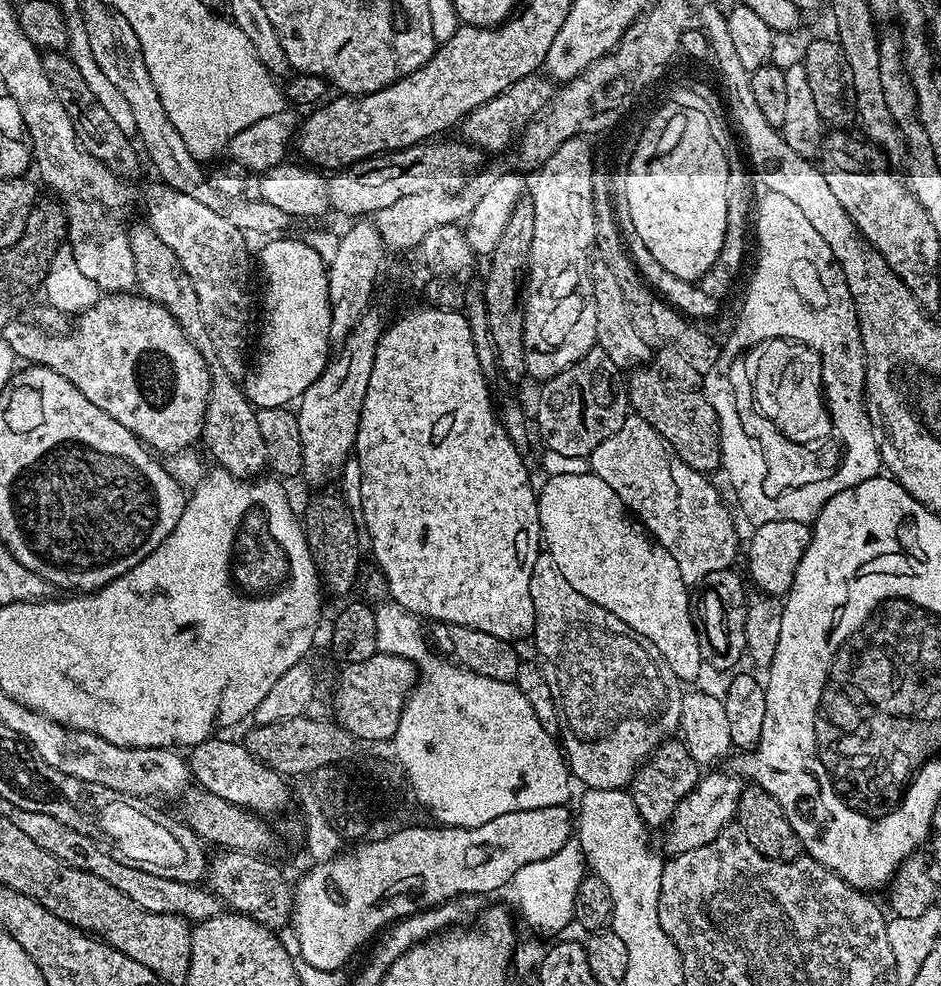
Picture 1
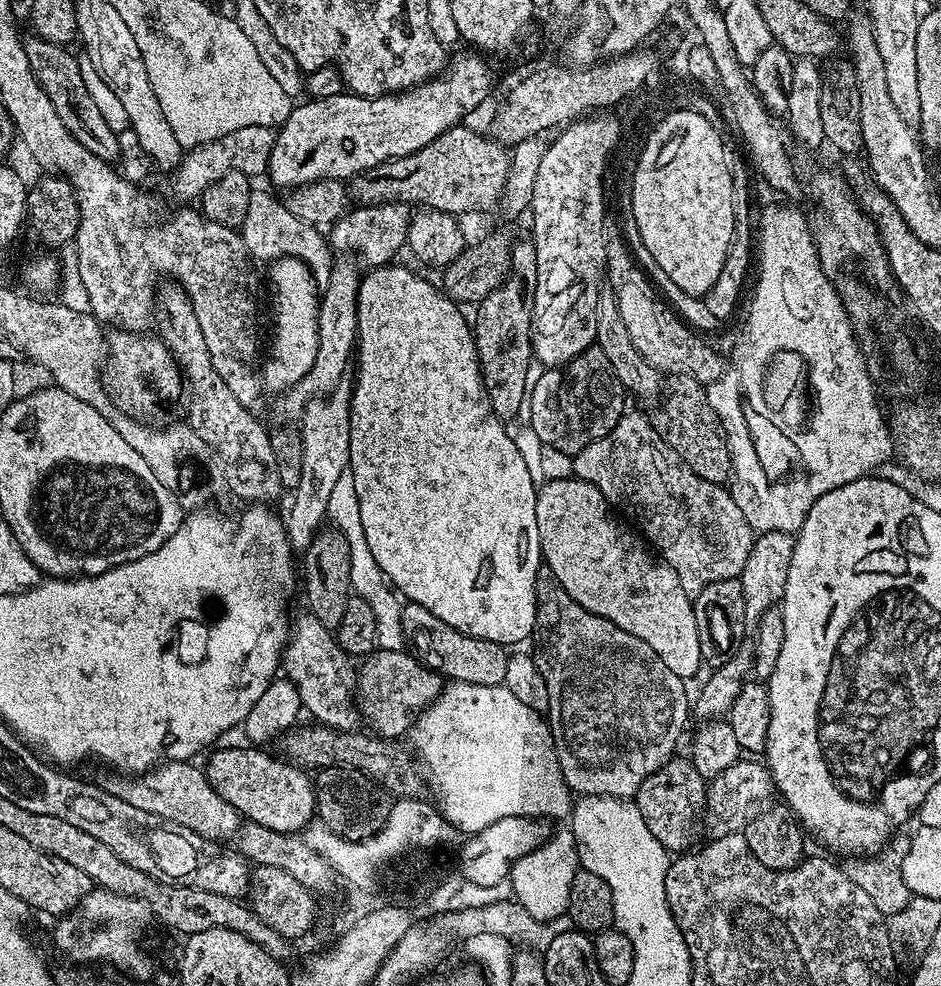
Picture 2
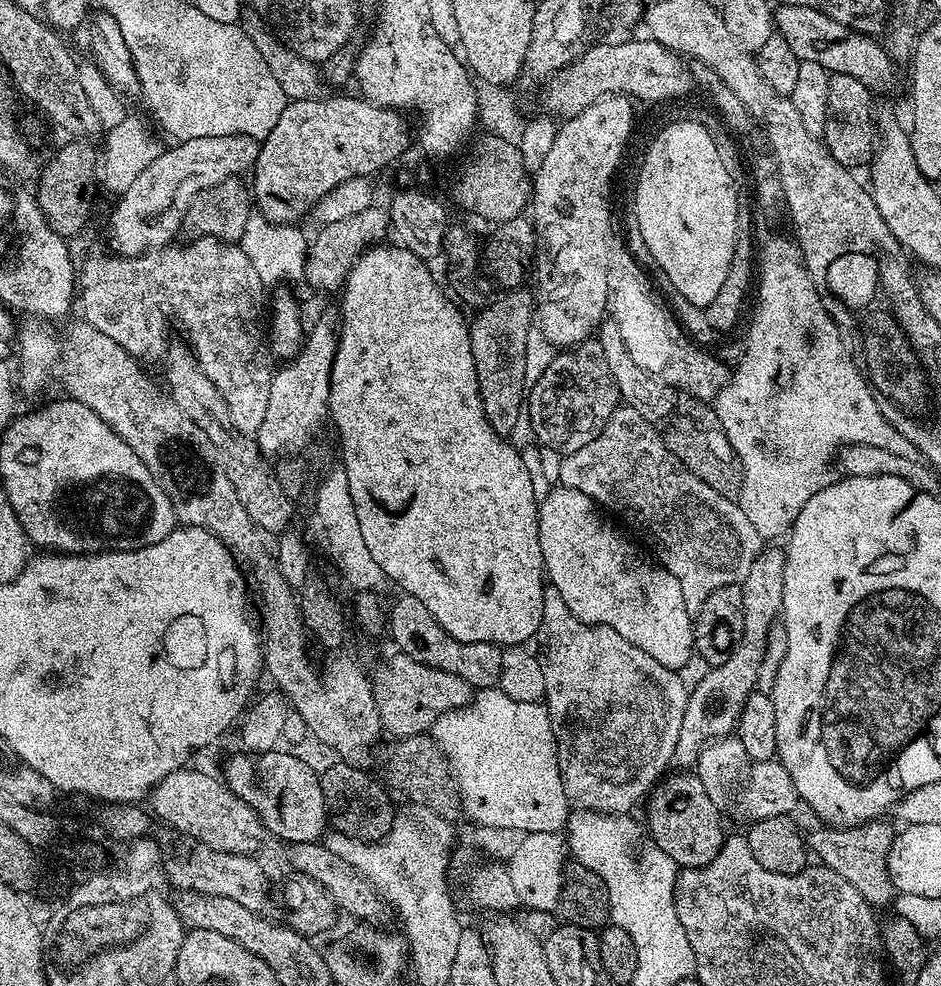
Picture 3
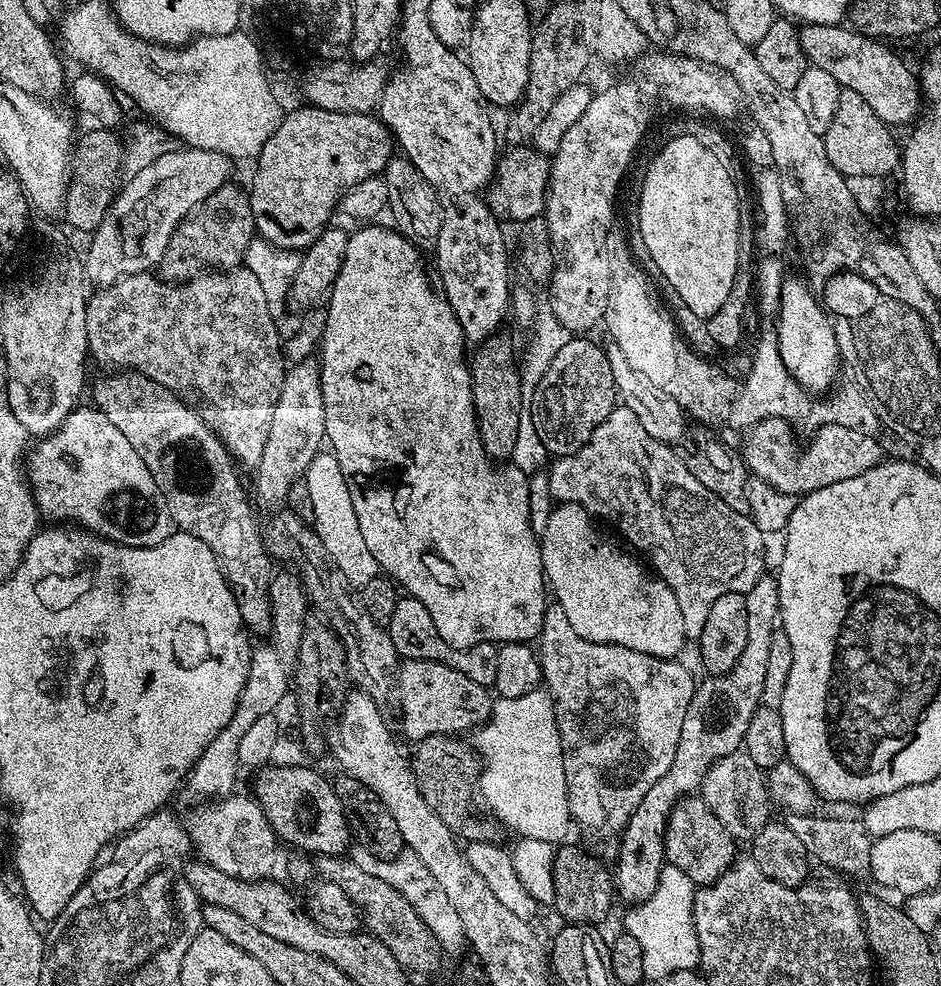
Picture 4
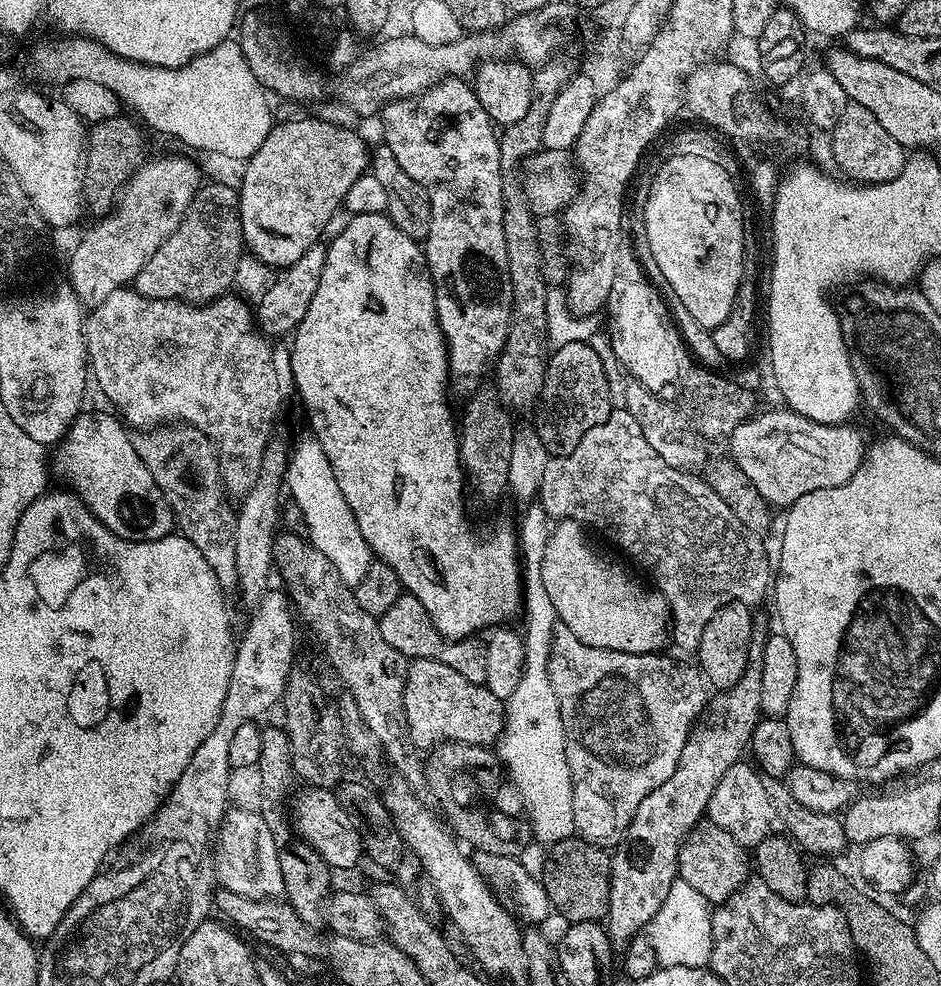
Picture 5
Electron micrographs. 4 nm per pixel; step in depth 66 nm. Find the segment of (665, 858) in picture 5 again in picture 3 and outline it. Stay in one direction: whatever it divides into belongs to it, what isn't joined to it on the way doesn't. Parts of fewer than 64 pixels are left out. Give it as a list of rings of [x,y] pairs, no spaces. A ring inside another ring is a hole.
[[[776,546],[765,547],[758,554],[758,558],[754,558],[754,566],[750,566],[750,574],[746,574],[746,578],[744,579],[743,584],[740,585],[740,589],[742,590],[742,618],[744,619],[744,632],[742,635],[740,635],[740,641],[736,643],[736,648],[730,654],[730,658],[726,662],[709,667],[707,669],[708,673],[706,673],[705,676],[702,677],[696,685],[694,683],[691,685],[688,694],[688,701],[686,702],[686,714],[682,714],[682,730],[678,734],[678,742],[674,746],[674,754],[672,755],[672,764],[675,765],[675,767],[678,766],[677,769],[691,769],[698,762],[698,758],[702,754],[702,750],[704,748],[708,747],[708,745],[711,744],[713,740],[719,740],[729,735],[729,733],[735,729],[736,724],[740,720],[742,710],[746,706],[746,698],[750,698],[750,694],[757,691],[756,683],[758,682],[758,670],[762,670],[762,657],[766,655],[766,638],[770,634],[770,626],[774,621],[781,619],[782,613],[784,611],[784,607],[782,606],[782,598],[784,597],[784,591],[786,590],[786,558],[784,557],[785,549],[783,547],[772,547]]]

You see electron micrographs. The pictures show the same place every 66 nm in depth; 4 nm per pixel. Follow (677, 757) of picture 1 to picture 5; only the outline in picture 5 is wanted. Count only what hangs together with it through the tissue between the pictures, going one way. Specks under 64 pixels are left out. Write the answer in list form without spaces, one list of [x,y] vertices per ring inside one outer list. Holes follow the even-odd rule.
[[[701,822],[689,830],[688,837],[680,843],[676,867],[679,879],[694,886],[694,890],[698,890],[698,894],[702,894],[702,898],[706,898],[712,906],[729,900],[750,879],[749,853],[730,838],[722,826],[711,822]]]

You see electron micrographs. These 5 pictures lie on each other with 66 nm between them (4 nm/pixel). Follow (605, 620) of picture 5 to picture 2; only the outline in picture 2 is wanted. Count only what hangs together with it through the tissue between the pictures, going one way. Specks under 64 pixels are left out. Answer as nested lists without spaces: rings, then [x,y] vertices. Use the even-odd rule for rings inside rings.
[[[569,478],[567,480],[545,480],[543,484],[539,485],[536,494],[536,513],[538,514],[540,555],[543,563],[546,565],[547,571],[551,572],[554,579],[560,583],[562,590],[566,590],[566,594],[570,594],[570,598],[574,598],[574,602],[578,602],[578,606],[590,610],[590,614],[598,614],[602,618],[614,622],[614,626],[626,630],[626,634],[634,634],[634,638],[642,638],[642,642],[646,642],[646,646],[650,646],[650,650],[654,650],[654,654],[658,654],[658,658],[662,658],[662,662],[666,662],[666,666],[670,666],[670,670],[674,670],[674,674],[678,674],[680,679],[685,682],[691,681],[691,676],[699,668],[702,668],[693,597],[686,590],[682,590],[682,582],[678,582],[678,574],[674,574],[674,570],[667,562],[660,559],[659,555],[627,523],[625,523],[626,525],[619,524],[612,517],[614,515],[613,509],[609,505],[608,499],[598,490],[598,486],[575,478]]]

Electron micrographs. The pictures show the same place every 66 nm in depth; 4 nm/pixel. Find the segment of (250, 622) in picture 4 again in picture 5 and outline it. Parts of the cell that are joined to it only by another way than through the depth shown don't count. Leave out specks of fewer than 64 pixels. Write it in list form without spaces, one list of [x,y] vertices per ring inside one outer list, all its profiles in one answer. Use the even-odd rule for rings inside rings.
[[[181,424],[149,429],[139,436],[134,442],[136,452],[154,478],[155,485],[162,490],[179,535],[201,550],[207,565],[215,571],[221,591],[236,590],[239,576],[234,541],[234,510],[224,500],[226,490],[223,476],[220,475],[219,456],[211,440],[197,428]]]

